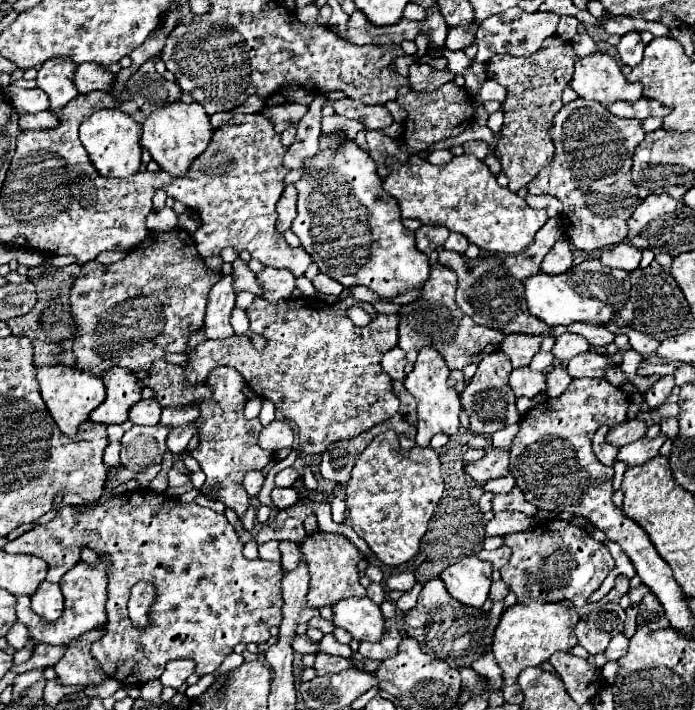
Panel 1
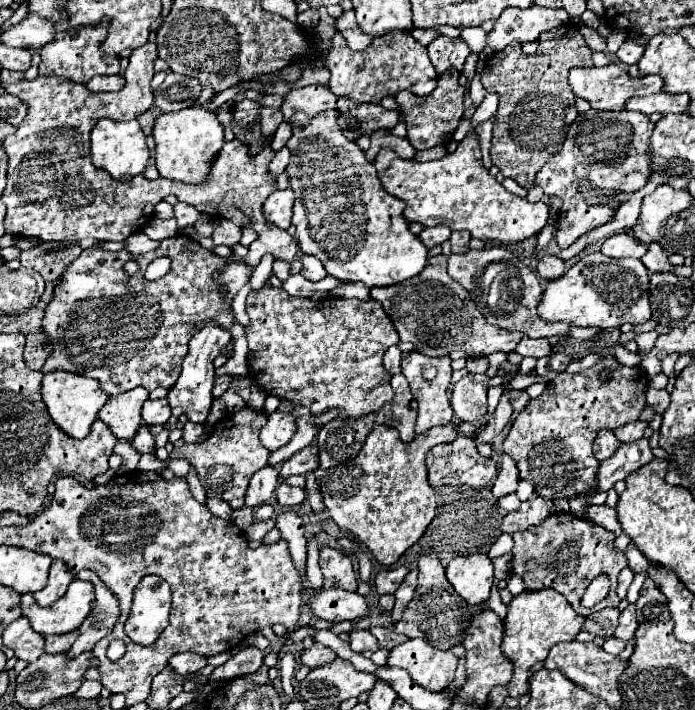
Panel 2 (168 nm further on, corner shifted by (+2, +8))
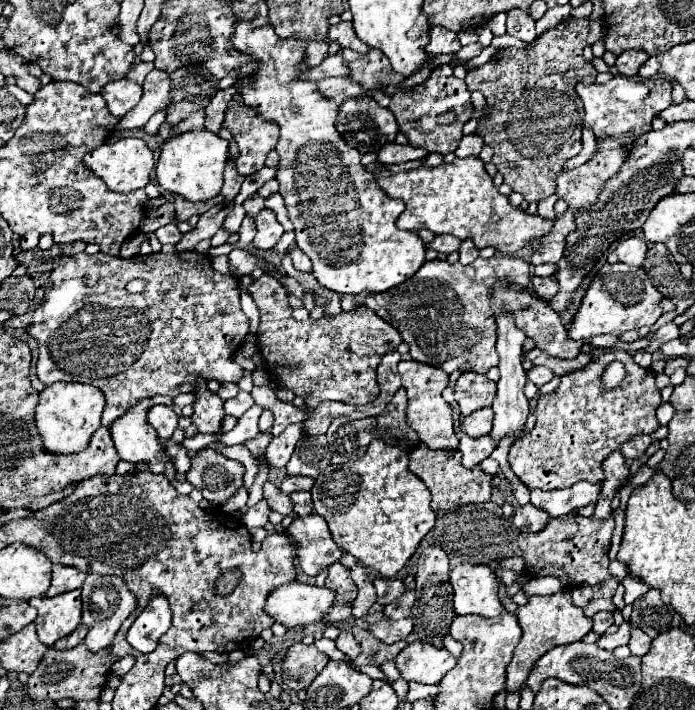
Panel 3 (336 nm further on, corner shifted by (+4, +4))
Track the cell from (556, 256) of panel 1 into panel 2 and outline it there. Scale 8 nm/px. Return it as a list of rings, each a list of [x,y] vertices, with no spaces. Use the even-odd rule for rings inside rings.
[[[544,256],[544,258],[540,258],[540,262],[536,266],[536,272],[538,272],[540,278],[550,282],[550,280],[560,278],[564,274],[564,268],[566,268],[564,260],[560,260],[556,256]]]

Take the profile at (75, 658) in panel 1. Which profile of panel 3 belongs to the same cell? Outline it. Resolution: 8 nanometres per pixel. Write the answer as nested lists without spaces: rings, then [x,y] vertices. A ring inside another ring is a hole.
[[[88,574],[82,586],[82,624],[88,628],[88,634],[84,638],[84,646],[90,652],[98,652],[106,648],[122,622],[134,612],[136,598],[132,592],[128,592],[122,578],[116,576],[100,576],[100,574]]]

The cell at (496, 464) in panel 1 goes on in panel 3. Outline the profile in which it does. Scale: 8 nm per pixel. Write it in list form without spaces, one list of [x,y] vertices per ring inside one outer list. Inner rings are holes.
[[[418,444],[410,452],[410,470],[428,486],[432,492],[432,508],[434,512],[444,512],[458,508],[460,504],[482,504],[490,500],[492,492],[492,476],[482,472],[480,466],[464,468],[460,462],[460,452],[454,450],[432,450],[426,444]]]

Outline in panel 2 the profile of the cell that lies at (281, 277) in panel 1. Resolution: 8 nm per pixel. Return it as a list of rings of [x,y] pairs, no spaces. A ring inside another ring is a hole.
[[[186,234],[164,240],[158,250],[138,256],[126,250],[84,250],[66,268],[54,288],[54,298],[44,310],[42,330],[52,342],[52,352],[42,372],[66,370],[94,378],[108,396],[118,396],[136,386],[148,392],[158,386],[172,388],[194,332],[208,322],[226,330],[232,328],[232,300],[246,280],[246,264],[226,262]],[[162,256],[172,262],[168,274],[154,282],[144,280],[148,264]],[[128,260],[138,262],[138,272],[134,276],[128,276],[124,270]],[[216,270],[222,270],[218,278],[212,276]],[[222,286],[226,288],[226,296],[220,294]]]

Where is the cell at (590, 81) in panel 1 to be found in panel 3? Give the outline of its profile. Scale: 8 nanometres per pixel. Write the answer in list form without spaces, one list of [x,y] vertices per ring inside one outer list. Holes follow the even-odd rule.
[[[614,76],[606,84],[576,84],[576,92],[584,104],[584,126],[590,126],[594,134],[600,136],[616,136],[620,140],[628,140],[626,134],[646,134],[650,130],[652,118],[656,112],[668,108],[672,104],[670,98],[670,82],[662,78],[648,80],[632,80],[626,76]]]

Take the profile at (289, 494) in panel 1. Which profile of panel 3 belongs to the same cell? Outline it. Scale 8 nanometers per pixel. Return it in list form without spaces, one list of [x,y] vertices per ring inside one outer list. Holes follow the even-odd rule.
[[[292,492],[290,498],[294,502],[294,508],[296,508],[296,514],[298,516],[312,514],[312,498],[310,498],[310,492]]]

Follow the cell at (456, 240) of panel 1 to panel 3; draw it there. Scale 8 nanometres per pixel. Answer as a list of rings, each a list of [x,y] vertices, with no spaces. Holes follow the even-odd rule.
[[[462,240],[462,244],[460,244],[460,264],[472,264],[476,258],[478,258],[478,248],[474,246],[474,242],[472,240]]]

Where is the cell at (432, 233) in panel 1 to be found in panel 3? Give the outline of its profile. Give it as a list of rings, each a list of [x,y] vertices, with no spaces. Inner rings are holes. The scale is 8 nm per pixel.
[[[438,234],[438,236],[428,244],[430,250],[444,252],[444,254],[450,254],[450,252],[458,250],[458,246],[460,246],[460,240],[458,240],[456,236],[450,236],[450,234]]]

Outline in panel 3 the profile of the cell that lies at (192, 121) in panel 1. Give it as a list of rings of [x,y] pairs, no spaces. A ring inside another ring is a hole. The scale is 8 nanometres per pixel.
[[[190,130],[180,136],[168,138],[162,144],[158,166],[156,166],[156,180],[158,184],[170,192],[170,194],[180,194],[190,202],[198,200],[208,200],[218,196],[222,188],[222,170],[228,158],[228,142],[216,136],[210,130]]]

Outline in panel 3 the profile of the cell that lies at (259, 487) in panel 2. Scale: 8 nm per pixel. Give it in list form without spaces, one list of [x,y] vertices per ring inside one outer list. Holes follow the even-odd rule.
[[[262,498],[256,506],[248,508],[248,512],[242,516],[242,522],[246,524],[246,528],[256,528],[256,526],[264,526],[268,522],[268,514],[270,514],[270,508],[268,508],[268,502]]]

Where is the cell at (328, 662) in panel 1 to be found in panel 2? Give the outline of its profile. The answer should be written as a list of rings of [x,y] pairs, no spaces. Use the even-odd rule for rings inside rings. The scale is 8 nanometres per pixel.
[[[314,642],[310,648],[306,648],[306,650],[302,652],[300,662],[302,662],[304,666],[308,666],[310,670],[314,670],[314,668],[318,668],[318,666],[324,666],[324,664],[332,662],[334,658],[336,658],[336,652],[332,652],[332,650],[326,648],[324,644]]]

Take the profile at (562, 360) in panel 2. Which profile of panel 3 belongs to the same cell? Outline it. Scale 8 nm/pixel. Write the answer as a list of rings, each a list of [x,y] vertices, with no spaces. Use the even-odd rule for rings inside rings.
[[[534,366],[532,370],[526,372],[526,376],[528,376],[528,380],[532,380],[540,388],[542,384],[546,384],[554,378],[554,372],[550,368],[544,368],[544,366]]]

